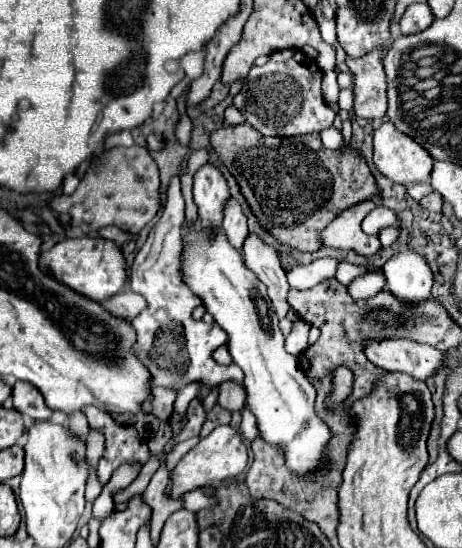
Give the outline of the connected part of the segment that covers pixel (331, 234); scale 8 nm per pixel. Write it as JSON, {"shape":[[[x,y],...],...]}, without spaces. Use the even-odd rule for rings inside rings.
{"shape":[[[362,201],[344,213],[340,213],[326,229],[320,231],[320,243],[322,247],[334,247],[334,249],[352,249],[364,257],[372,257],[380,251],[378,237],[366,237],[362,233],[360,223],[362,219],[374,209],[374,201]]]}

